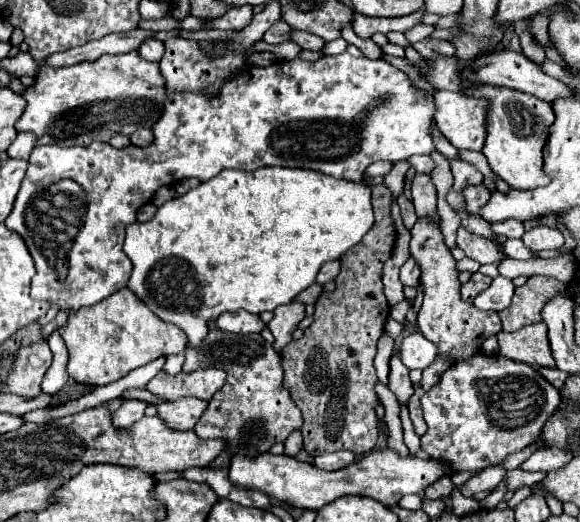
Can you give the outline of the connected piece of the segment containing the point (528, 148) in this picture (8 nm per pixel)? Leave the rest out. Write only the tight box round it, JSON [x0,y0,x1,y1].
[462,82,554,190]

